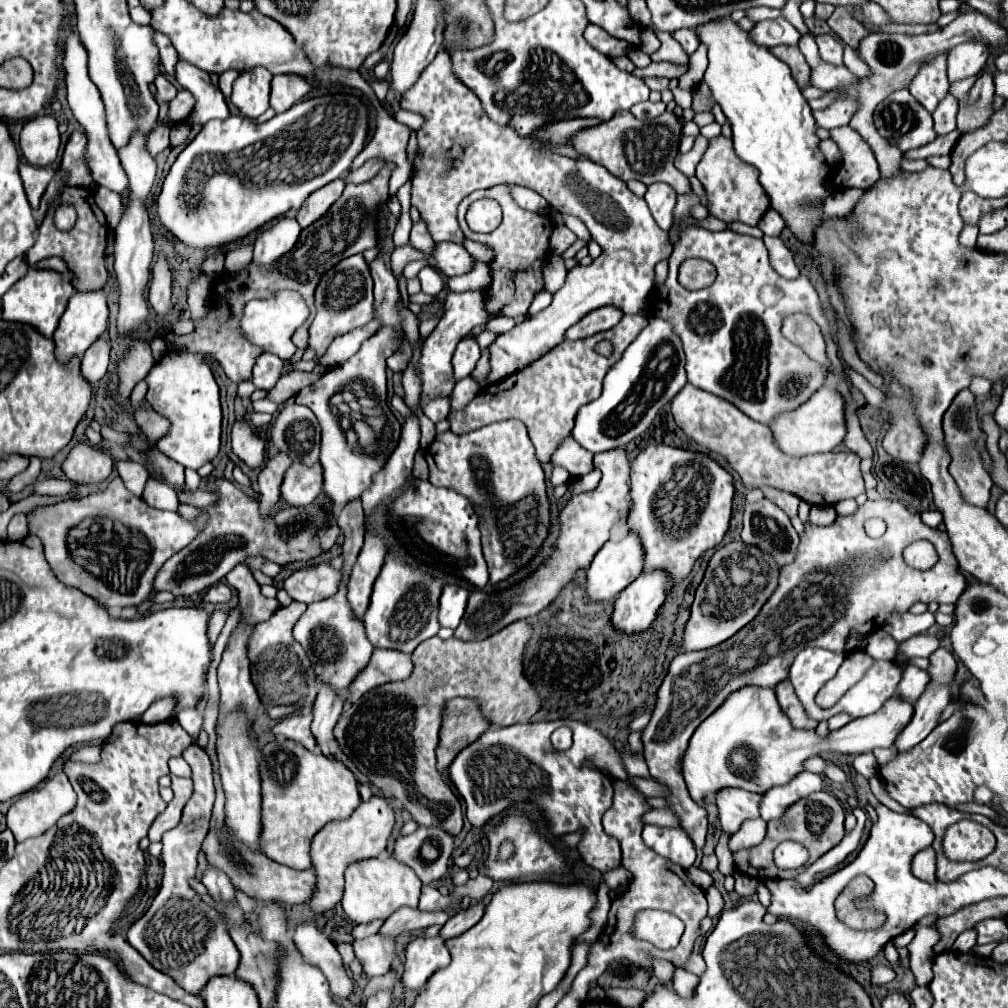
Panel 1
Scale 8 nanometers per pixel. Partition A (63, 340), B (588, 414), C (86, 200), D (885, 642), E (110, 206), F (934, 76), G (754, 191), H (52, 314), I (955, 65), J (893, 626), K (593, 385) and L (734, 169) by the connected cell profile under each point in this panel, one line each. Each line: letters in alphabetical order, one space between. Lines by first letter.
A
B
C
D
E
F
G L
H
I
J
K

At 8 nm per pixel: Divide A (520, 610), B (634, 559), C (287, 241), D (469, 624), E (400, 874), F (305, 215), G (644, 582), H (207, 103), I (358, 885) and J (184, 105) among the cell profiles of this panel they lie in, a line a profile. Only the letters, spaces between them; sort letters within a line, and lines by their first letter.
A D
B
C
E I
F
G
H
J

